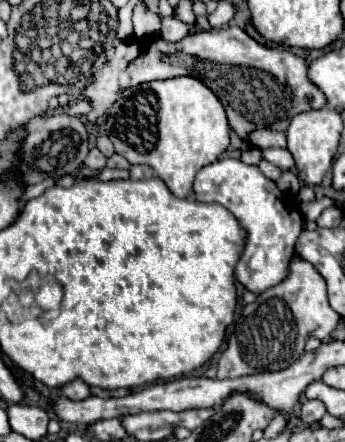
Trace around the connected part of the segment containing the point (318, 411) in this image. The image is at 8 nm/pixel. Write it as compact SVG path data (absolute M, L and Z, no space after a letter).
M305 400L303 406L301 406L301 414L299 418L305 422L305 424L311 424L311 422L317 422L321 420L321 416L325 414L325 406L319 402L319 400Z

